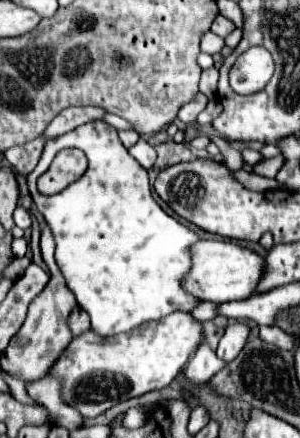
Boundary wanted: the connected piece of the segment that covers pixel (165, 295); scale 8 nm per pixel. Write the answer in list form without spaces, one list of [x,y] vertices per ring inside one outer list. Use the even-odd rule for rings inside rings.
[[[95,120],[49,140],[37,168],[27,176],[27,186],[37,210],[55,236],[55,260],[67,280],[67,288],[89,314],[95,334],[109,338],[131,332],[145,322],[161,320],[177,310],[193,312],[199,304],[183,288],[183,278],[191,270],[189,250],[201,238],[163,212],[153,200],[147,170],[129,156],[115,128]],[[63,148],[83,150],[89,168],[63,192],[43,196],[37,192],[35,182]]]

